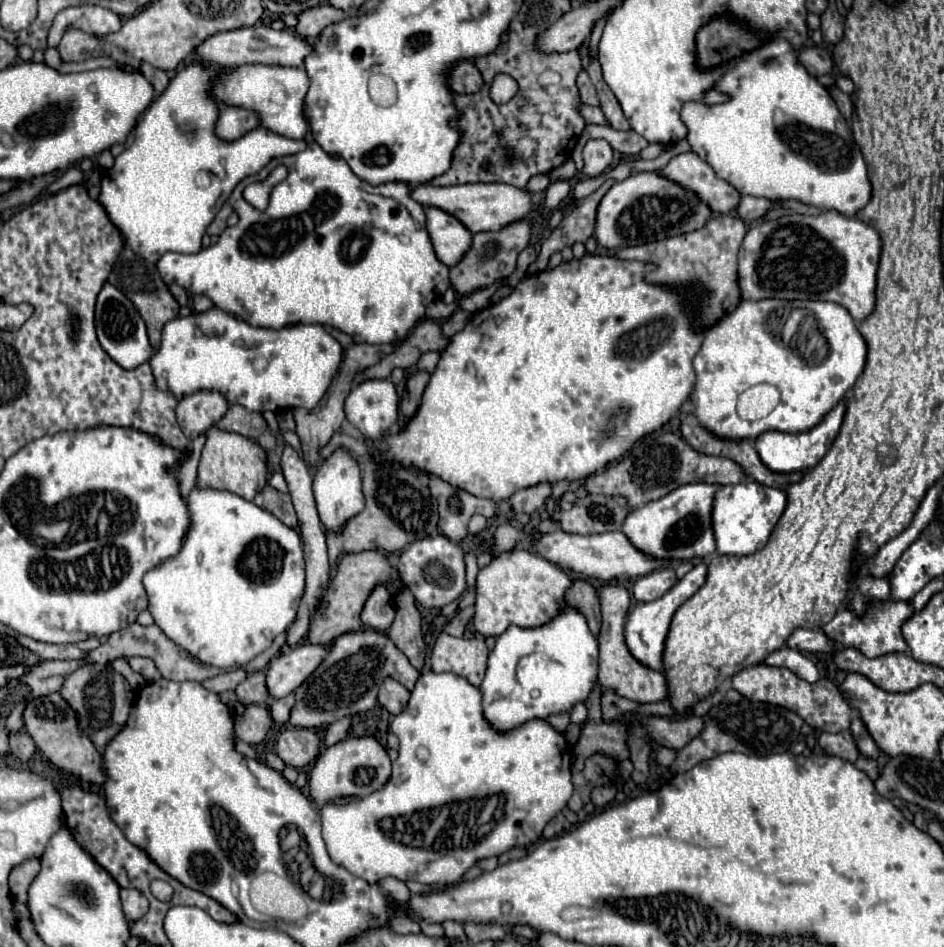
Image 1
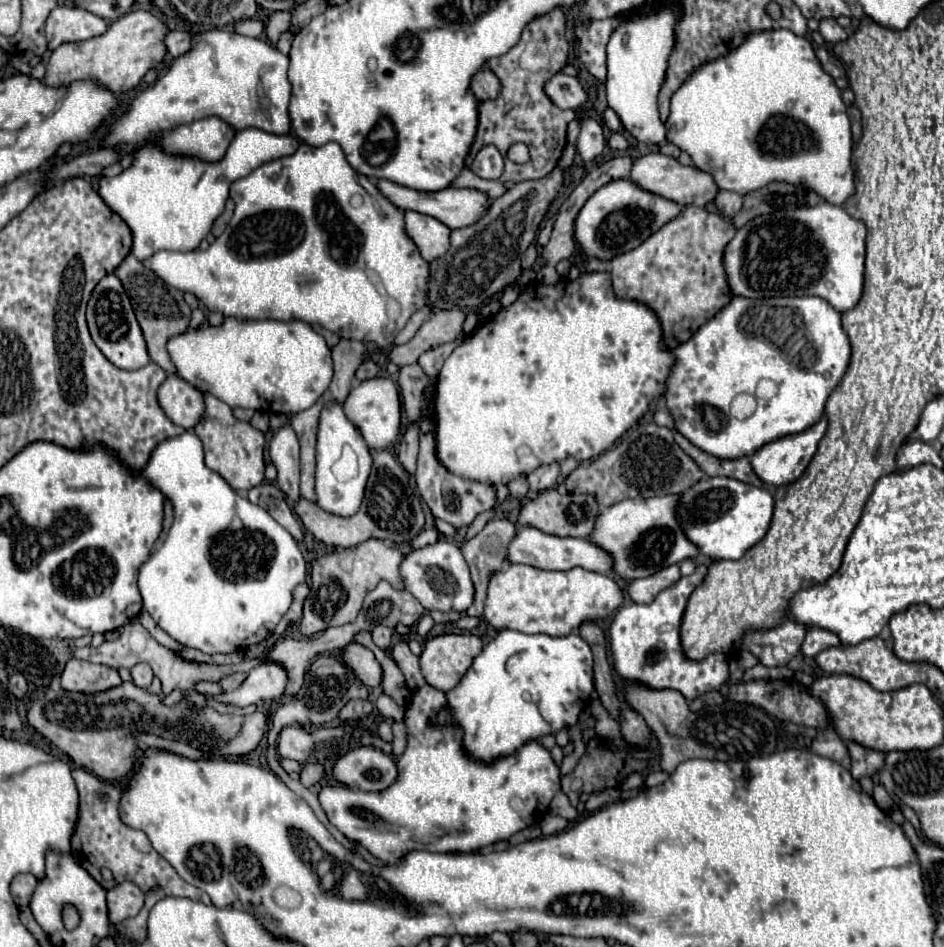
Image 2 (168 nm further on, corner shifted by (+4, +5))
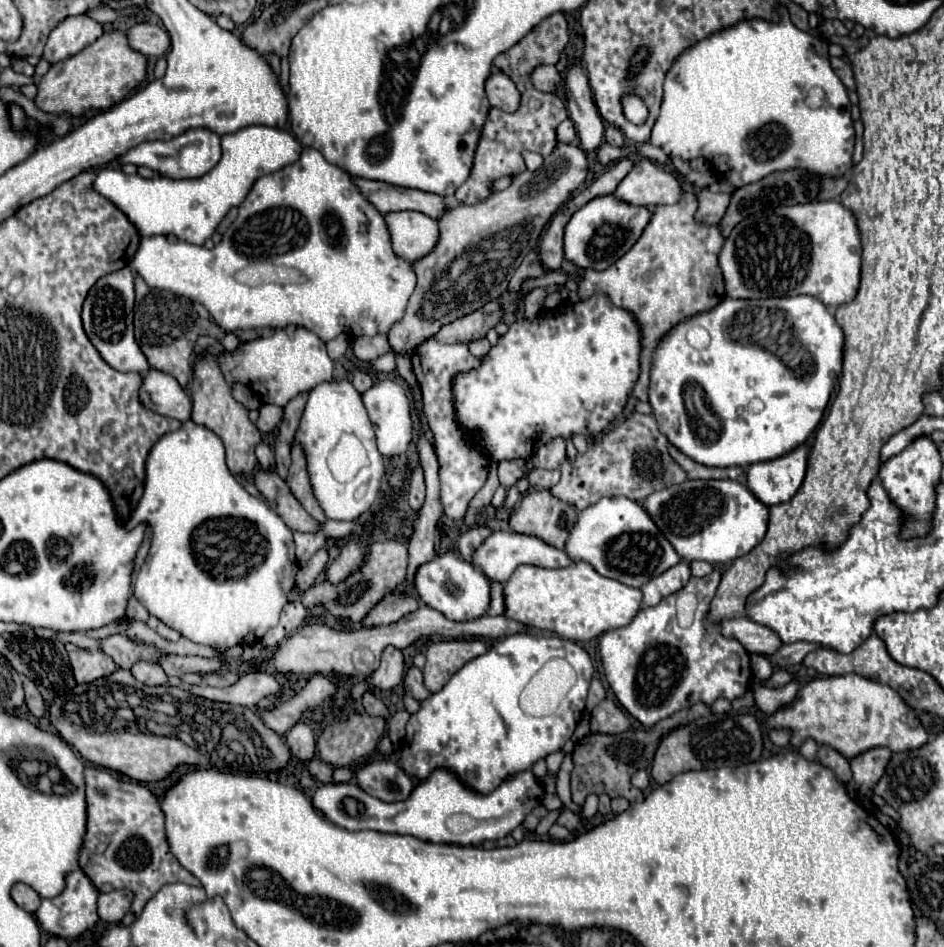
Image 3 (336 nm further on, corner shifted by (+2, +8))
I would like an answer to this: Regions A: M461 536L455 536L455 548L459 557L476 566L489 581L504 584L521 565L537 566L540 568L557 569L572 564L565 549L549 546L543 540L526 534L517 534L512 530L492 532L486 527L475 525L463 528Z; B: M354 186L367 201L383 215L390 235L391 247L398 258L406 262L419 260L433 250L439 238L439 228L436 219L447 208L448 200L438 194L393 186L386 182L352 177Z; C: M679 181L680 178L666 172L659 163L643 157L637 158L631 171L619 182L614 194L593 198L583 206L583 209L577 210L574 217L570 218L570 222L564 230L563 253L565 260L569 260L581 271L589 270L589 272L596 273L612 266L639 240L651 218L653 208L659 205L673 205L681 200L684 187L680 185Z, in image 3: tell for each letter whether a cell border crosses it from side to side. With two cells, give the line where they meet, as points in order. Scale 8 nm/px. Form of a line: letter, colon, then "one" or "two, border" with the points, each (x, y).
A: two, border (492, 533), (473, 551), (470, 563)
B: two, border (383, 215), (390, 211), (416, 210), (435, 219)
C: two, border (614, 194), (626, 203), (643, 205), (651, 209)

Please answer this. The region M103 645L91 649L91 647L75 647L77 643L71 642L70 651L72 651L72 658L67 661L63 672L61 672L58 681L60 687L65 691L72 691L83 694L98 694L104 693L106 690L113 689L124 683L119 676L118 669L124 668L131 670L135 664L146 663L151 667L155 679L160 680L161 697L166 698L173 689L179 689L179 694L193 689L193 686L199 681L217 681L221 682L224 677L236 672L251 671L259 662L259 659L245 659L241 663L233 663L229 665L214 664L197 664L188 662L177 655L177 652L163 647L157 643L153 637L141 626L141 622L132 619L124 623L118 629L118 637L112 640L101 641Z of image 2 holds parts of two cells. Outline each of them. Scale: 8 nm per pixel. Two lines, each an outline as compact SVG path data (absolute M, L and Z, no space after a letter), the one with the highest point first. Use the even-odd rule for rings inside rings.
M138 618L132 619L124 623L122 627L119 627L118 637L112 640L103 640L101 643L103 645L95 647L95 649L91 649L91 647L81 647L81 649L79 649L79 647L75 647L77 643L71 642L70 651L72 651L72 657L112 667L115 670L121 668L131 670L133 666L138 663L149 664L155 679L161 681L161 697L163 698L166 698L165 695L169 695L173 689L179 689L179 694L187 692L193 689L193 686L199 683L199 681L221 682L224 677L236 672L245 672L248 674L259 662L257 658L245 659L245 661L233 663L233 665L229 667L229 665L218 665L219 662L214 664L197 664L185 661L177 655L177 652L172 652L172 650L157 643L147 630L141 626L141 622Z
M76 657L67 661L58 681L65 691L83 694L104 693L124 683L118 670Z

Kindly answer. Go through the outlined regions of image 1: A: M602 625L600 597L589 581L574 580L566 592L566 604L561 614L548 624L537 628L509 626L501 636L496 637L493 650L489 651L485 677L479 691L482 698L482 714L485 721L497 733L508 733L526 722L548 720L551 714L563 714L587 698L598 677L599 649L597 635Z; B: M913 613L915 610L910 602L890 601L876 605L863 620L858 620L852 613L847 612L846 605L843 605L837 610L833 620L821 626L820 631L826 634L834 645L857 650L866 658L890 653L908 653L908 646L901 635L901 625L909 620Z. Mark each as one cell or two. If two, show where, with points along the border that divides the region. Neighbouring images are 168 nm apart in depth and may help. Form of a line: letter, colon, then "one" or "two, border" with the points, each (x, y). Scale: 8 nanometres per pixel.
A: two, border (566, 604), (570, 604), (584, 617), (590, 631), (596, 636)
B: one

